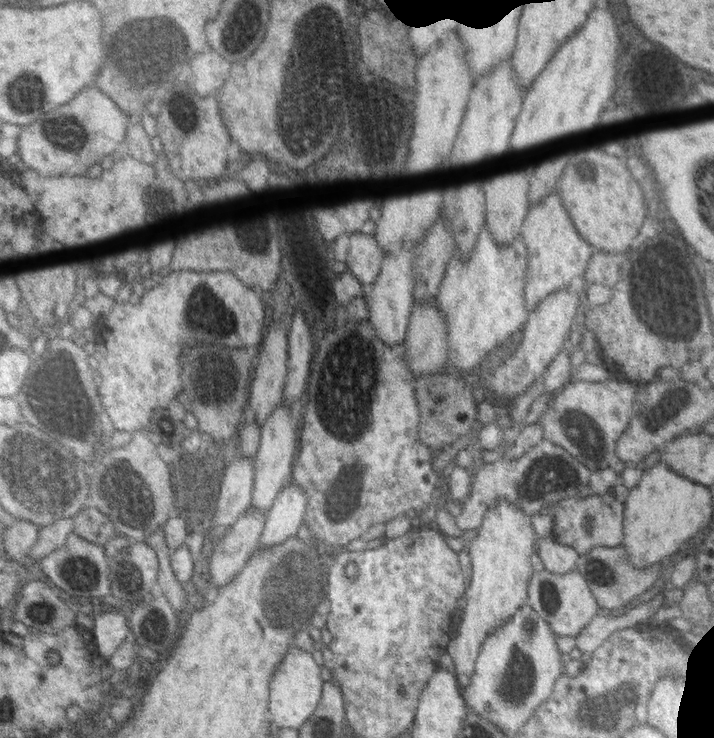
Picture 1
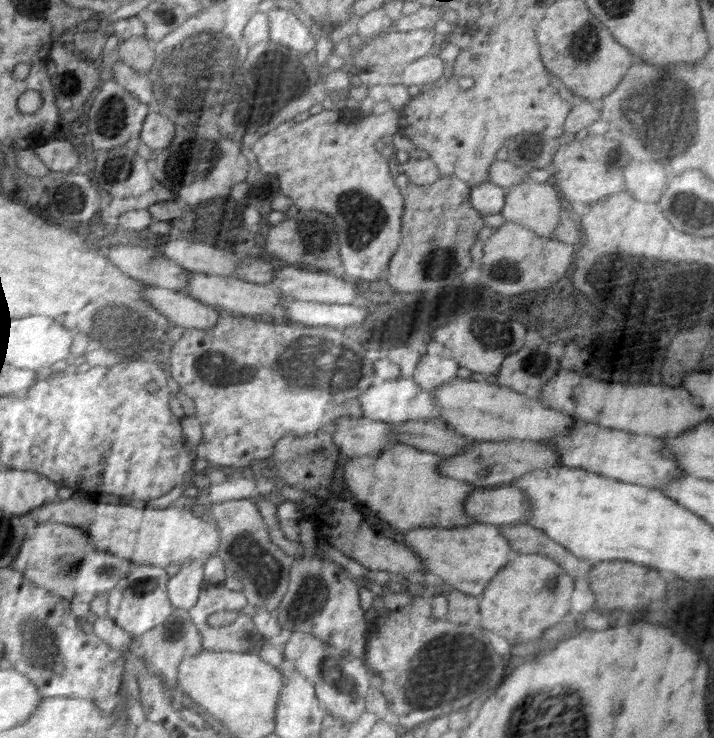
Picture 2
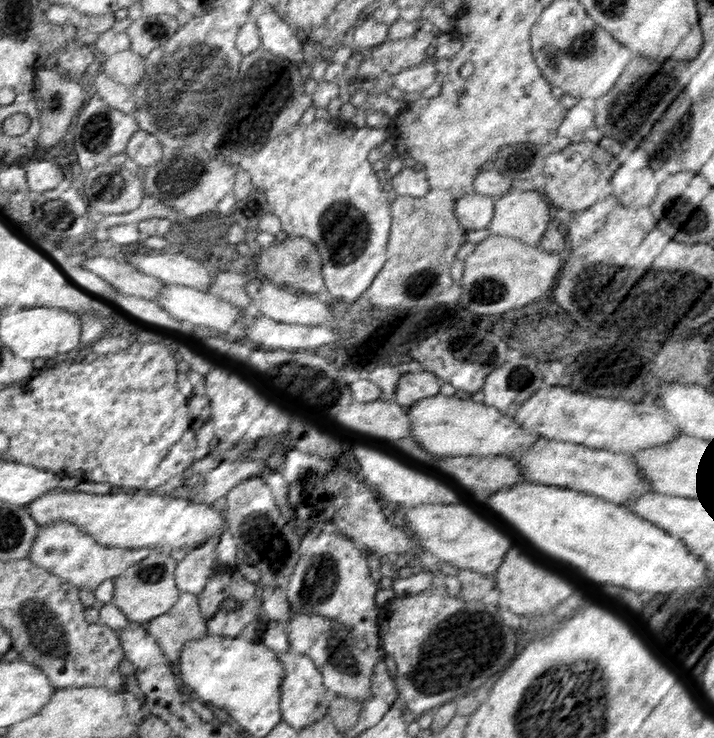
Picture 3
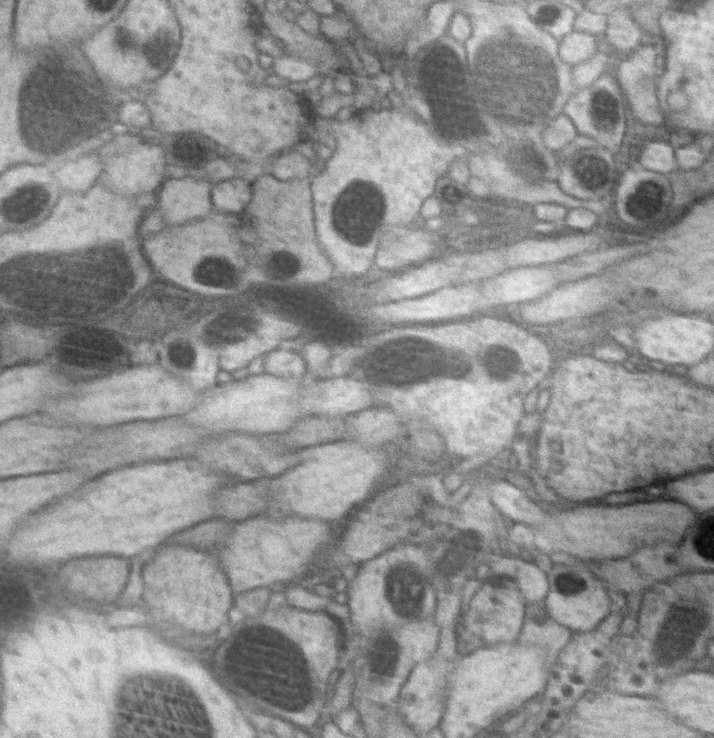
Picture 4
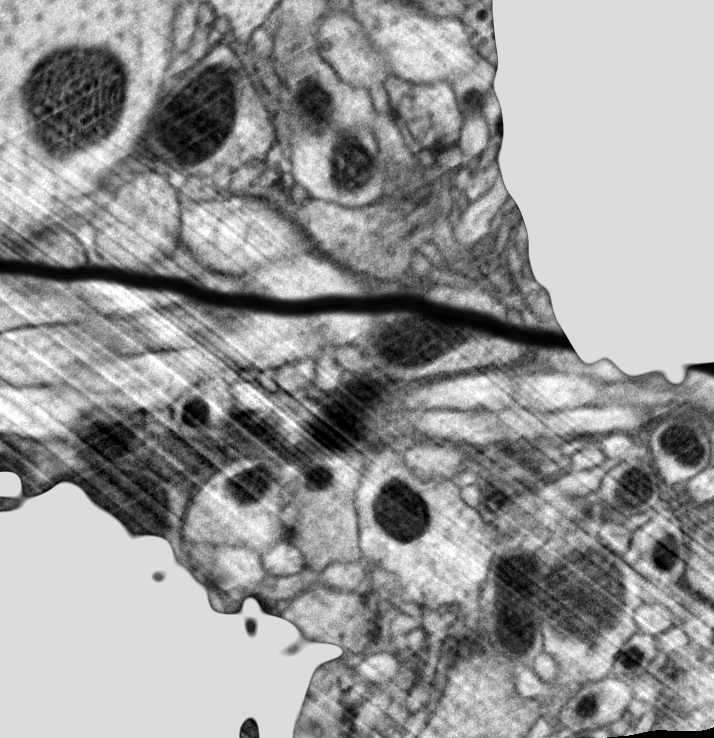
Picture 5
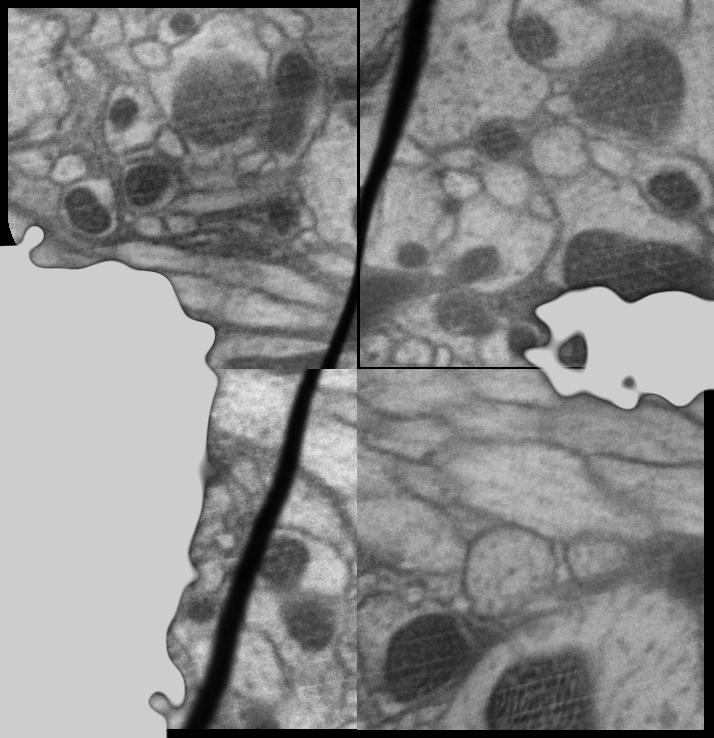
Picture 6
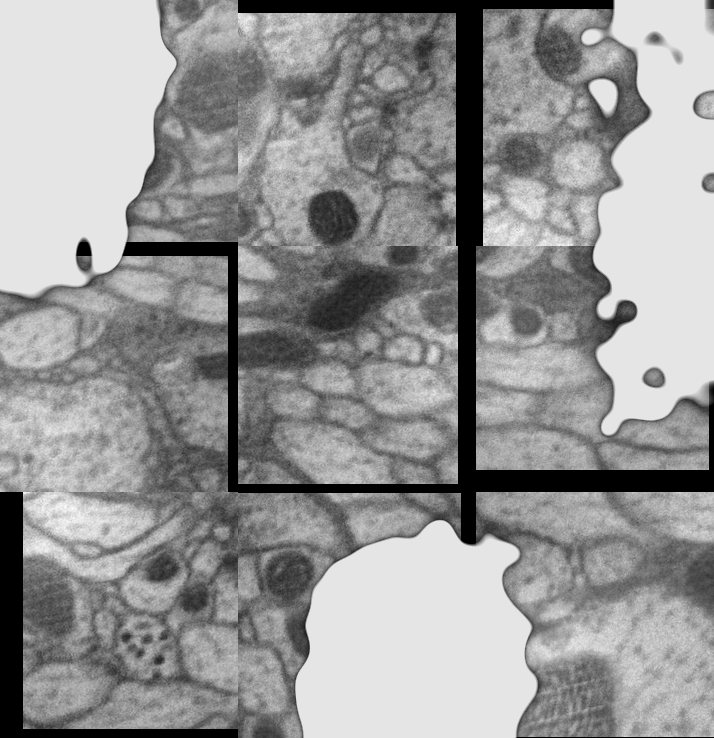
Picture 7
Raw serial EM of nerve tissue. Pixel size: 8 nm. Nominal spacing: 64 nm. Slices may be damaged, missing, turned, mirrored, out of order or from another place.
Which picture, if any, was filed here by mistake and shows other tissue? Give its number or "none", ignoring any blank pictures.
none

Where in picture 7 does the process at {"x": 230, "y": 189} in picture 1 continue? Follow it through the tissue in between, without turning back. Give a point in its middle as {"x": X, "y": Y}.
{"x": 530, "y": 197}

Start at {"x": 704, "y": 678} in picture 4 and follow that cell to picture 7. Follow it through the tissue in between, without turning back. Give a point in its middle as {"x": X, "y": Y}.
{"x": 61, "y": 692}

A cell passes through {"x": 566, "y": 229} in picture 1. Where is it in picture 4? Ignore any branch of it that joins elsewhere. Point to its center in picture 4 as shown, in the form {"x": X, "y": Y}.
{"x": 259, "y": 551}

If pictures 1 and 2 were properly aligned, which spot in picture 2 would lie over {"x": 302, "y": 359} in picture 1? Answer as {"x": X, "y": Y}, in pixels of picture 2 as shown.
{"x": 342, "y": 320}

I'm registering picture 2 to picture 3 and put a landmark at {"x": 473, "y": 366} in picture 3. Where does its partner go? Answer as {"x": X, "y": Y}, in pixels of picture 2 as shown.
{"x": 487, "y": 346}

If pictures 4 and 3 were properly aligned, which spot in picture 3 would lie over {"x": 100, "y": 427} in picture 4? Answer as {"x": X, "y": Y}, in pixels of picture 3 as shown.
{"x": 599, "y": 447}

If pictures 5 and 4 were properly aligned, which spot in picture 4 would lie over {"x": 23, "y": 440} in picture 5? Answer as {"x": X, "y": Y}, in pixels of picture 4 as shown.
{"x": 7, "y": 365}

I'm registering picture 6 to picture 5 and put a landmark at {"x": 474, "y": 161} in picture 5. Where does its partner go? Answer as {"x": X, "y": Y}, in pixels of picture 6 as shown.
{"x": 212, "y": 555}

